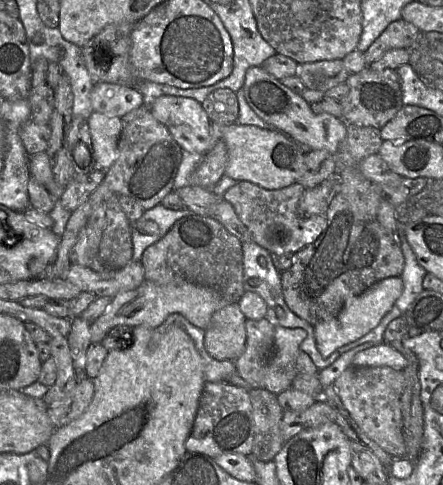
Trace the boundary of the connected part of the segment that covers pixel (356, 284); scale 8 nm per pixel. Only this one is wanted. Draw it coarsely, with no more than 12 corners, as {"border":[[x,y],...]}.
{"border":[[340,191],[319,238],[281,274],[312,326],[400,277],[401,246]]}

